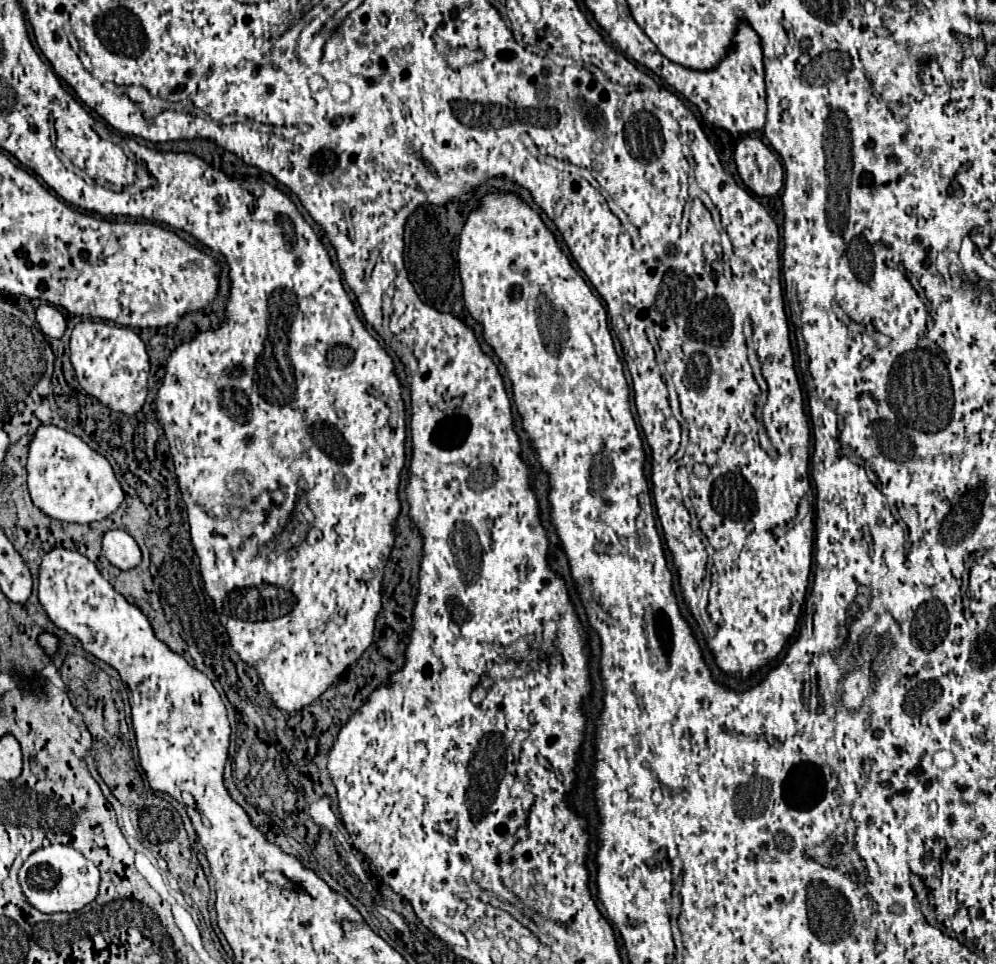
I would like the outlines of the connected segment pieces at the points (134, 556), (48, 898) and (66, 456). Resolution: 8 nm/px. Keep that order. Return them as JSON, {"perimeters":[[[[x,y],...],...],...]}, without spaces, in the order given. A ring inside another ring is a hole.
{"perimeters":[[[[110,530],[102,540],[104,556],[120,570],[132,570],[142,562],[142,552],[136,540],[124,530]]],[[[52,844],[36,850],[20,868],[20,886],[28,902],[40,912],[78,912],[90,904],[100,890],[100,870],[72,846]]],[[[38,426],[28,450],[28,490],[34,506],[62,522],[92,524],[108,518],[124,500],[124,492],[106,456],[92,450],[82,438],[58,426]]]]}

